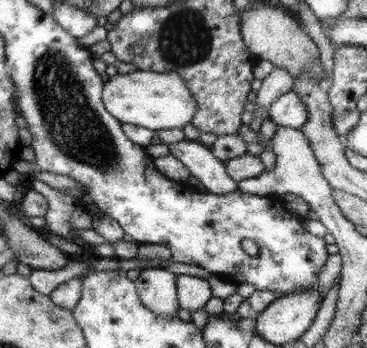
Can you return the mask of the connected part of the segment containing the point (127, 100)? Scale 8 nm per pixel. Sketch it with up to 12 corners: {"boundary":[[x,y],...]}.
{"boundary":[[135,70],[104,83],[122,124],[181,128],[196,100],[178,73]]}

